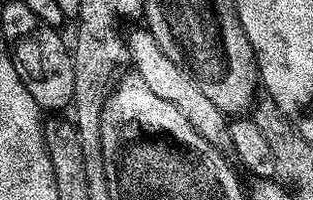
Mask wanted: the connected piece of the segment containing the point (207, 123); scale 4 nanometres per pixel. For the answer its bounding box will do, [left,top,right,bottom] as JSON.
[124,29,230,148]

